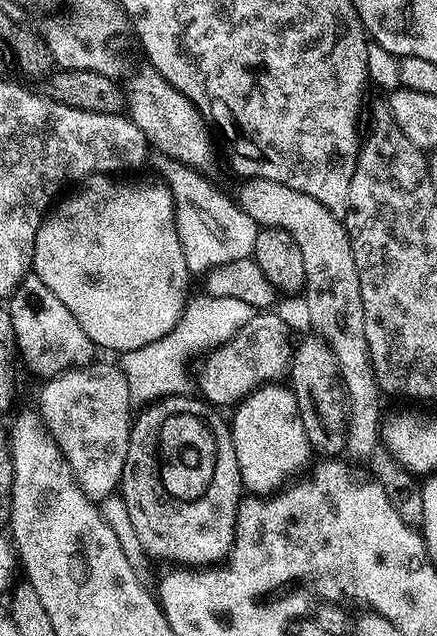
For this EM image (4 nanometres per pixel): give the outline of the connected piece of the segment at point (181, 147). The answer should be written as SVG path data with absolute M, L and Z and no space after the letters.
M153 68L140 70L126 85L126 114L148 138L153 151L170 156L191 170L208 172L216 162L209 123L202 111Z

